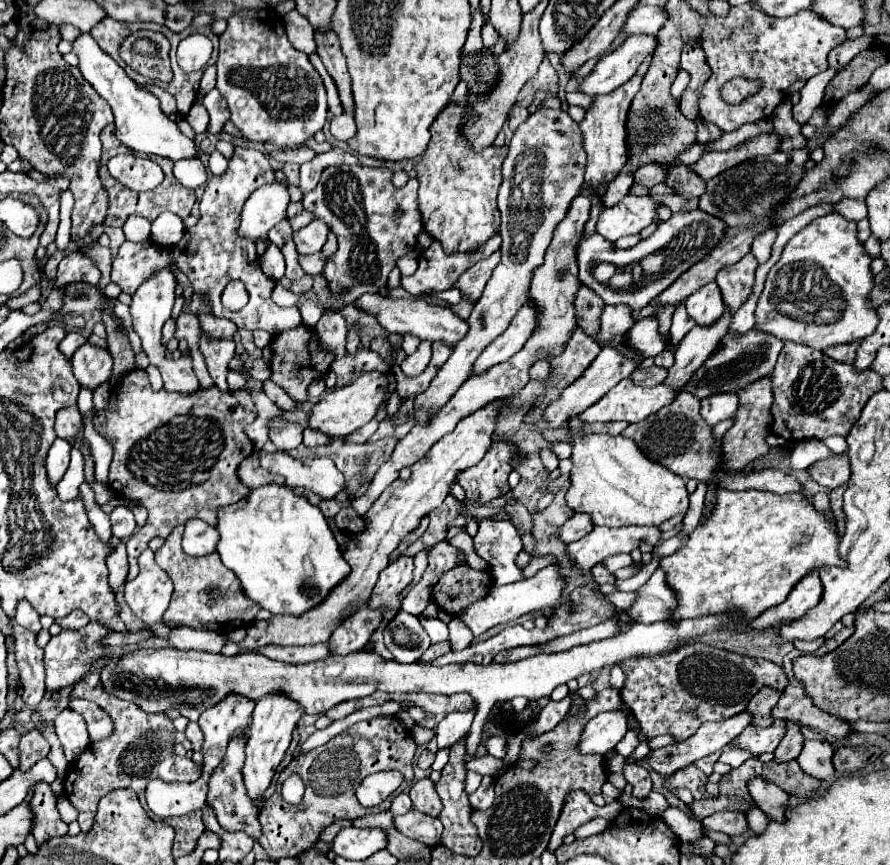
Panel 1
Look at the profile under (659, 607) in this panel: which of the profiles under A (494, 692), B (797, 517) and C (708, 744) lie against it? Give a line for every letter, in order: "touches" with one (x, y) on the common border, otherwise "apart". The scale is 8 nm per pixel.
A: touches (651, 623)
B: touches (670, 591)
C: apart

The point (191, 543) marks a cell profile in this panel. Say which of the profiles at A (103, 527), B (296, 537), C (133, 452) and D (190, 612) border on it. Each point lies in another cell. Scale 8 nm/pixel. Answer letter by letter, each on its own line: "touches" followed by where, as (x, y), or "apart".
A: apart
B: touches (218, 538)
C: touches (201, 520)
D: touches (190, 554)

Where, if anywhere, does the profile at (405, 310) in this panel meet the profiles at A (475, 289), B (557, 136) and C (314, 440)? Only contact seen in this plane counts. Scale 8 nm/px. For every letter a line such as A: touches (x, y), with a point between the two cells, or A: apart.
A: apart
B: touches (463, 335)
C: apart

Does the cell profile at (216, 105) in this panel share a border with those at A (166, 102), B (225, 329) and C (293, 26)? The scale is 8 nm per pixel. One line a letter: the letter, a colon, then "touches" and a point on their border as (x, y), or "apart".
A: apart
B: apart
C: apart

